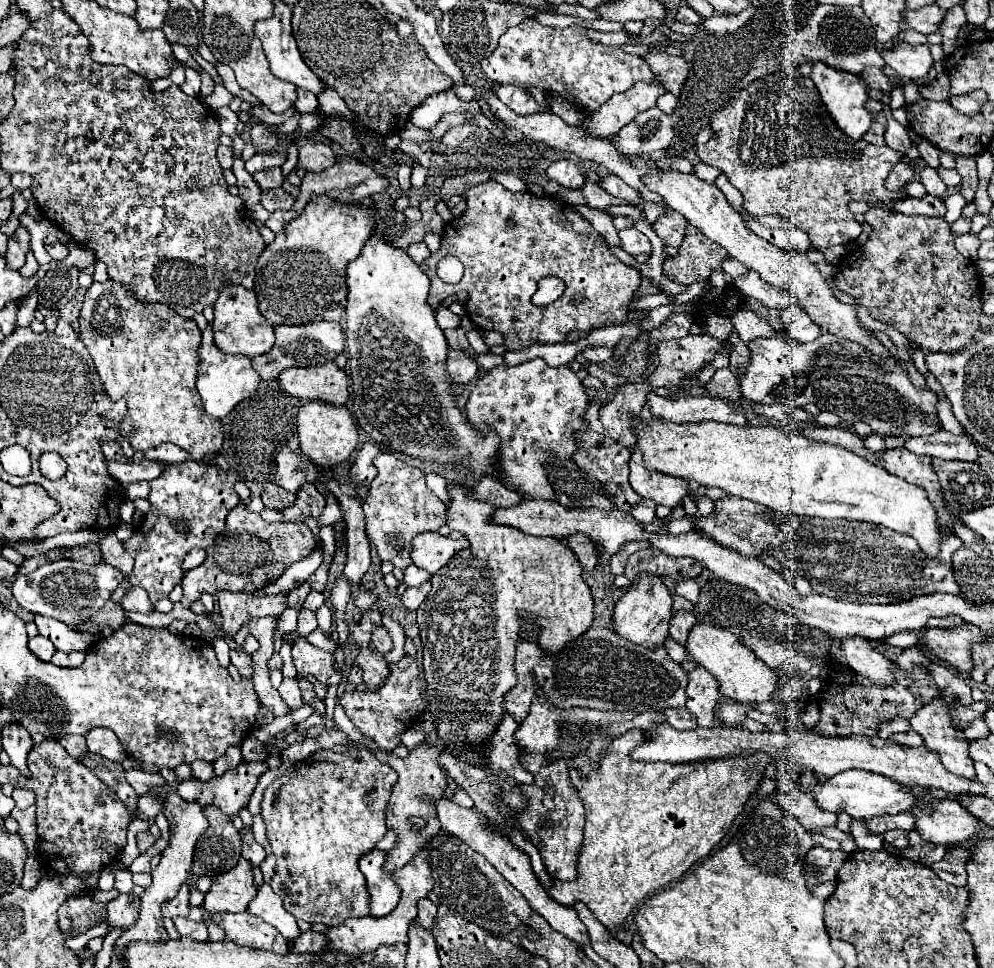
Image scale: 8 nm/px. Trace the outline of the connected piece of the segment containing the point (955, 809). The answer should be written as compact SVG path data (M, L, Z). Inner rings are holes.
M912 787L912 793L916 801L908 811L916 817L914 831L924 841L954 845L978 835L978 819L958 801L936 799L928 795L924 787ZM924 805L930 805L930 813L924 811Z

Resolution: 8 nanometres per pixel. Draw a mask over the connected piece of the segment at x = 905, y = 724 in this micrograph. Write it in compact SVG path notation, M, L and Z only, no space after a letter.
M896 717L896 719L892 719L892 721L886 721L886 723L882 723L882 725L878 727L878 737L882 737L882 739L888 739L890 735L894 735L894 733L900 733L900 731L910 731L910 721L902 719L902 717Z

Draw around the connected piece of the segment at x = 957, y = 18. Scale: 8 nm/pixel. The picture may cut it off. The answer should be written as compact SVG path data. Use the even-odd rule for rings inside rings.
M956 5L952 9L948 9L948 15L942 23L942 49L944 49L944 57L950 57L952 51L958 47L956 37L960 33L962 27L966 27L966 17L964 17L964 7Z

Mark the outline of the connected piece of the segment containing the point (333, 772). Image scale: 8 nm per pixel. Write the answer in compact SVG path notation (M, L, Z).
M354 747L350 753L334 753L330 749L316 751L268 785L262 801L262 817L266 821L272 853L278 861L270 885L294 919L336 927L350 917L370 915L370 893L358 867L358 859L372 851L388 831L386 805L394 781L396 771L390 765L374 759L368 749Z

